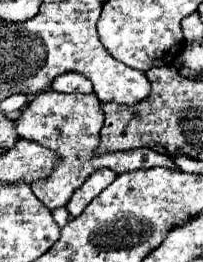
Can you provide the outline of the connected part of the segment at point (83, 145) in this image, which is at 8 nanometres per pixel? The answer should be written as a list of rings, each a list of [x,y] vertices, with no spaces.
[[[54,90],[38,92],[34,100],[28,104],[28,108],[22,112],[22,116],[16,120],[16,132],[20,138],[26,140],[36,140],[38,144],[52,148],[58,156],[60,162],[52,170],[52,174],[46,180],[40,180],[32,184],[32,190],[36,198],[48,208],[54,210],[58,206],[66,206],[70,200],[72,192],[80,188],[80,184],[98,168],[112,168],[116,174],[140,170],[140,168],[154,168],[154,166],[166,166],[166,168],[176,168],[170,156],[164,156],[156,150],[150,148],[136,148],[128,152],[108,152],[108,154],[98,154],[98,138],[100,138],[100,128],[104,124],[104,112],[98,96],[94,92],[90,94],[60,94]]]

